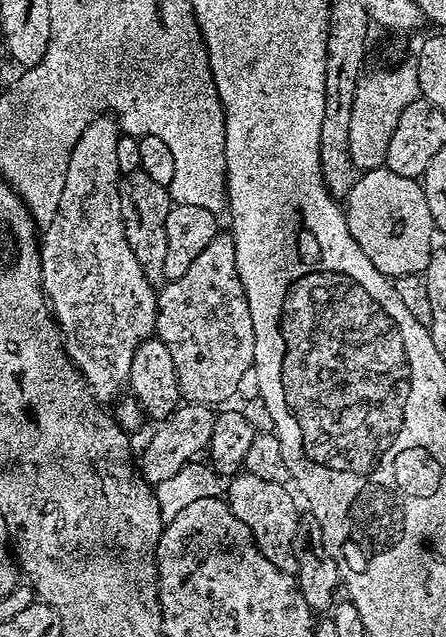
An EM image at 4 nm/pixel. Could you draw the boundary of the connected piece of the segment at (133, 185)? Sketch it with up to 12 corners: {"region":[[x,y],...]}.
{"region":[[141,169],[120,183],[124,233],[144,277],[167,282],[170,192]]}

